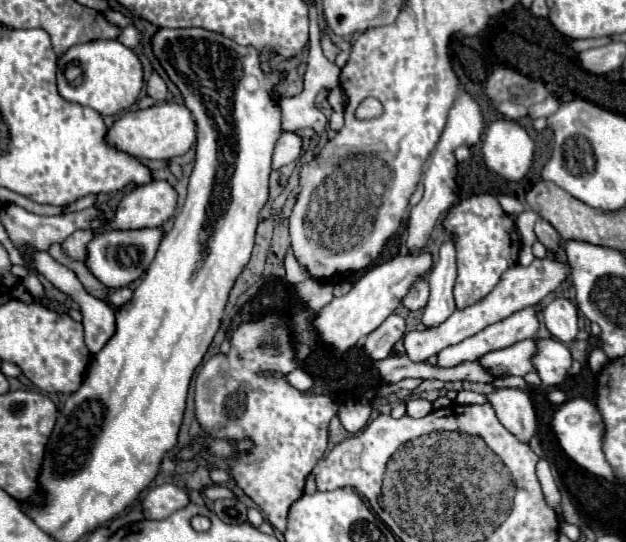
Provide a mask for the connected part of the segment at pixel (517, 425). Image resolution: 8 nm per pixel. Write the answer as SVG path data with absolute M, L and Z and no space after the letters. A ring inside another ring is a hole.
M502 388L488 394L488 398L504 428L510 430L520 442L530 444L536 436L536 414L530 396L524 390Z

